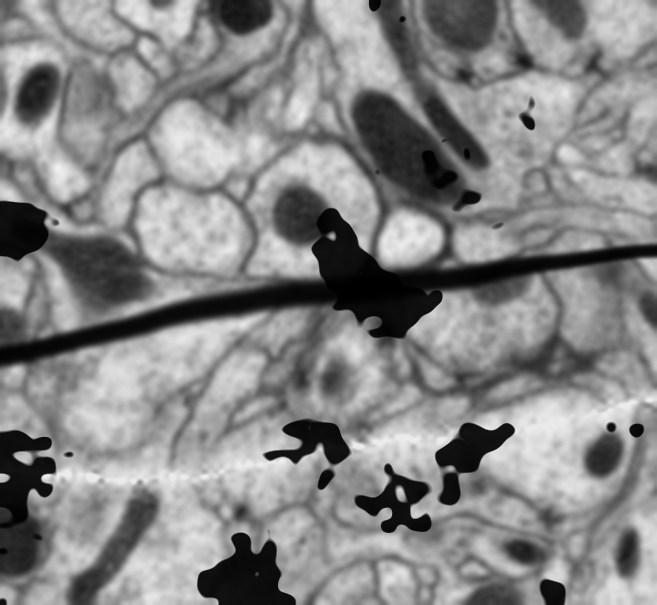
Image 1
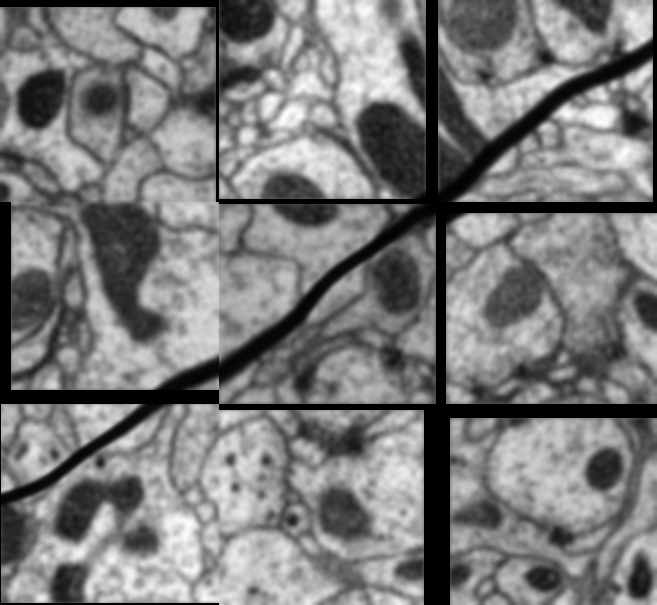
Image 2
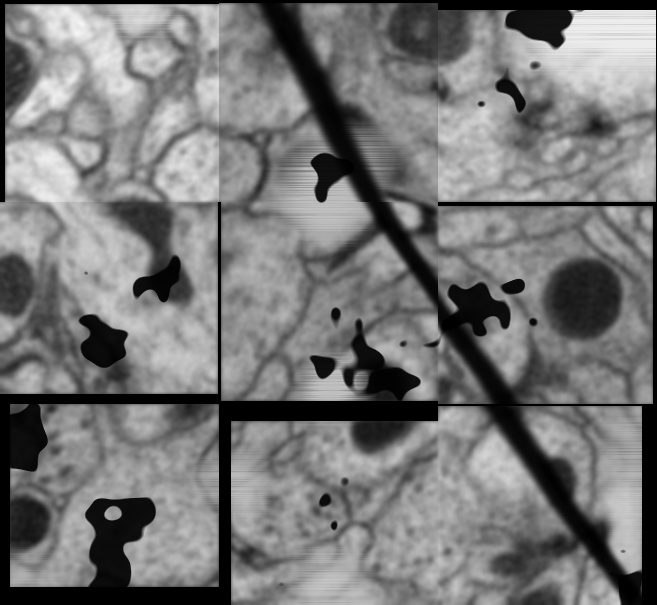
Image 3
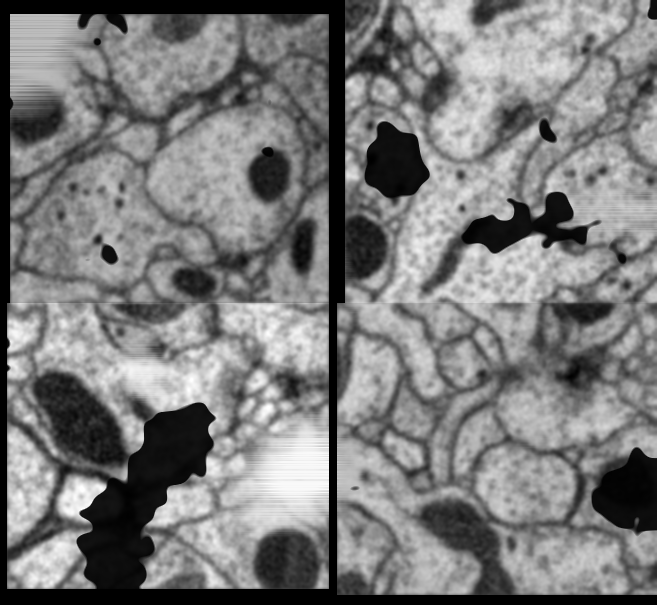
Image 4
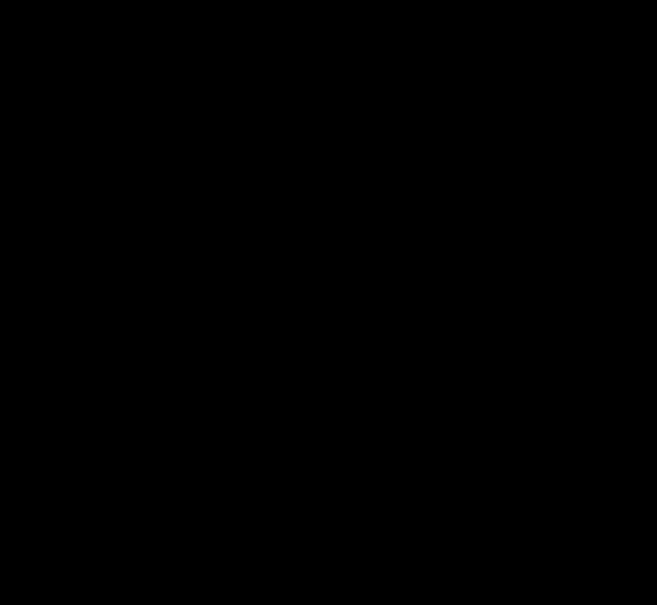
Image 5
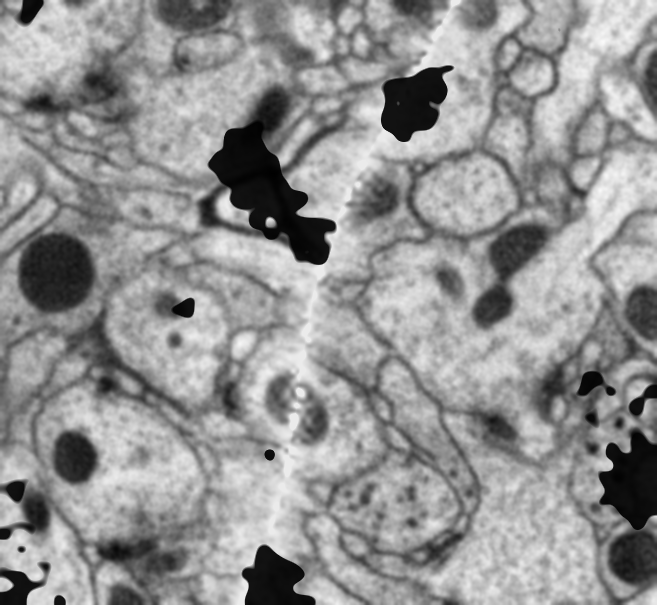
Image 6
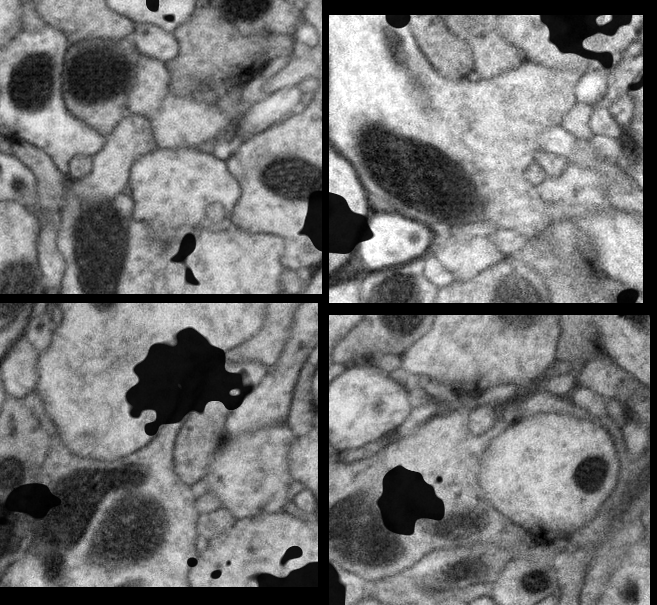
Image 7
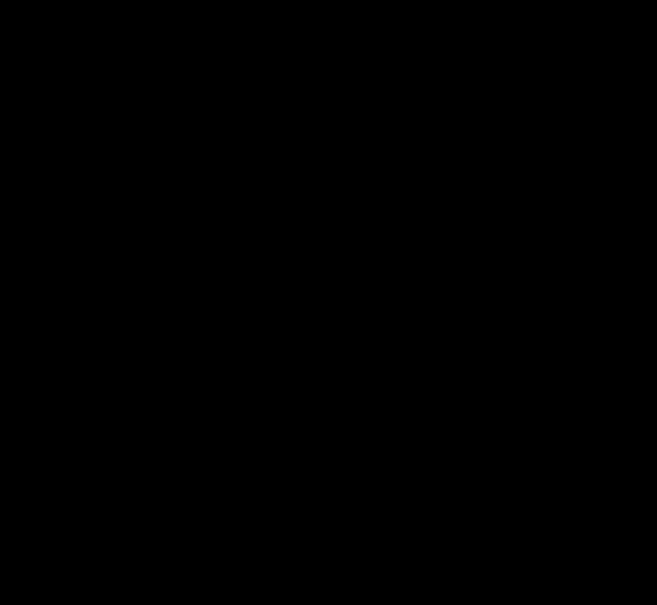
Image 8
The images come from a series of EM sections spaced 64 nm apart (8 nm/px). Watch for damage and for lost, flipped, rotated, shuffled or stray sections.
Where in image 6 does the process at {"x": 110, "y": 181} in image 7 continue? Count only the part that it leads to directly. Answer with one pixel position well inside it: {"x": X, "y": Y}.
{"x": 507, "y": 137}

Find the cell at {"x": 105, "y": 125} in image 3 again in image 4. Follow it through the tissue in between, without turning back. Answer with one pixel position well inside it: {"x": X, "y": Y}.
{"x": 412, "y": 417}

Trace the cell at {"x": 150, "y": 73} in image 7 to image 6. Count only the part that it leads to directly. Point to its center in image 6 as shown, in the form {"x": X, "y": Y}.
{"x": 534, "y": 75}

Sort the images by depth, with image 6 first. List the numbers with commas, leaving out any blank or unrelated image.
6, 3, 4, 1, 2, 7

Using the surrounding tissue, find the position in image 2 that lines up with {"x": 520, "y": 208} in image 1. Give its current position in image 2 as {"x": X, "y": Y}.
{"x": 508, "y": 170}

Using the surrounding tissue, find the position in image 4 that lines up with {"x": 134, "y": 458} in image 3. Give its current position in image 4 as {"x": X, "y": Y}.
{"x": 458, "y": 174}

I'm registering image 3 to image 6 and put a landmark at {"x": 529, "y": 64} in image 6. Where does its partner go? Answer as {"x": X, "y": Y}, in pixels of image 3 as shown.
{"x": 157, "y": 43}

